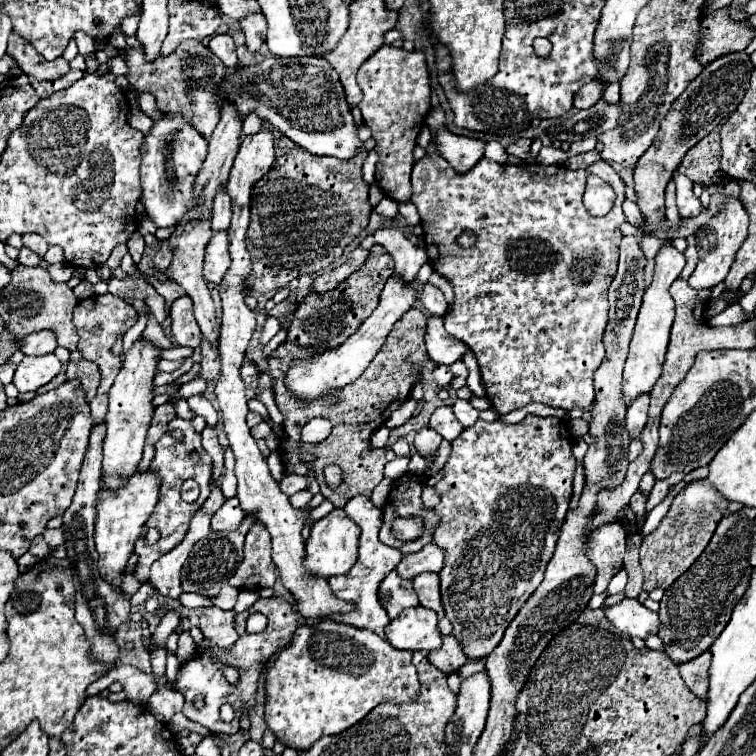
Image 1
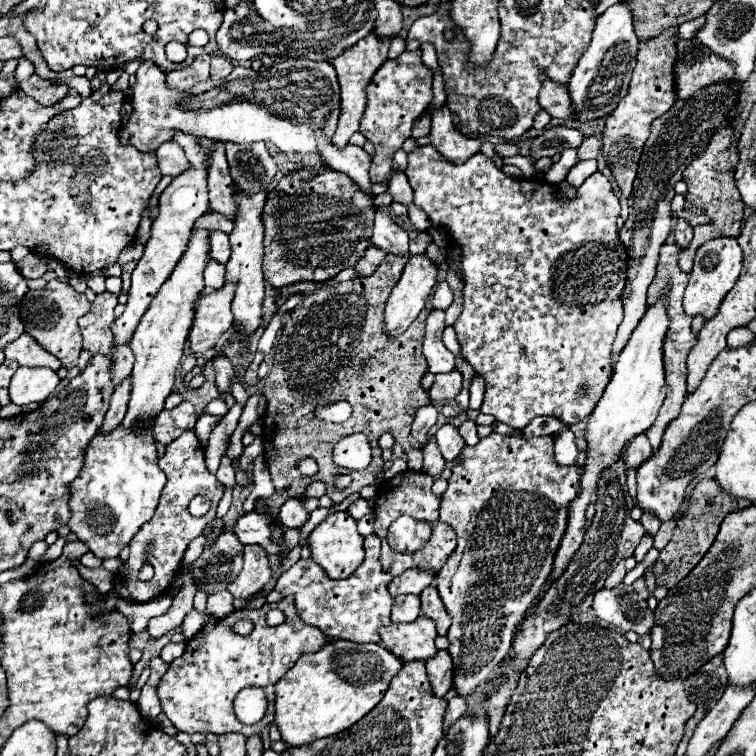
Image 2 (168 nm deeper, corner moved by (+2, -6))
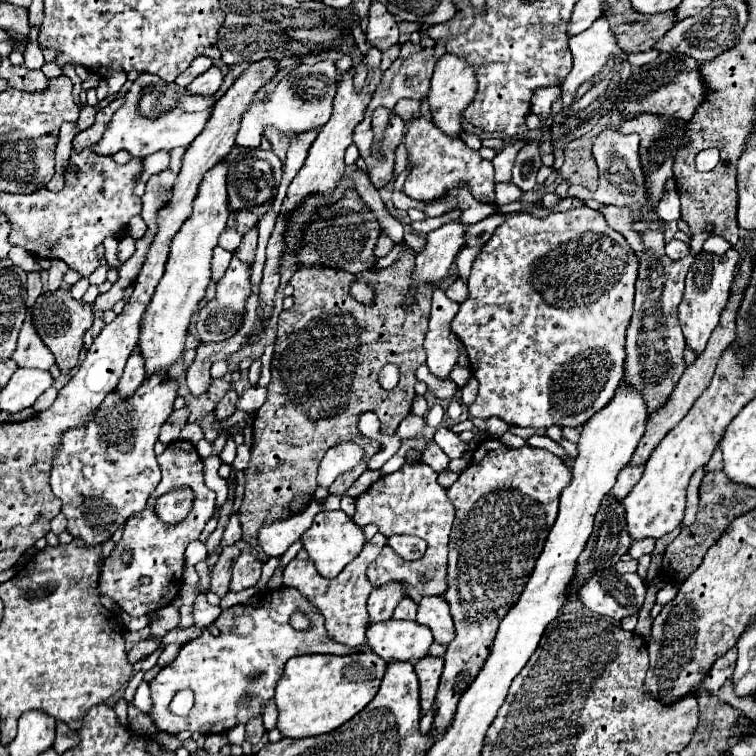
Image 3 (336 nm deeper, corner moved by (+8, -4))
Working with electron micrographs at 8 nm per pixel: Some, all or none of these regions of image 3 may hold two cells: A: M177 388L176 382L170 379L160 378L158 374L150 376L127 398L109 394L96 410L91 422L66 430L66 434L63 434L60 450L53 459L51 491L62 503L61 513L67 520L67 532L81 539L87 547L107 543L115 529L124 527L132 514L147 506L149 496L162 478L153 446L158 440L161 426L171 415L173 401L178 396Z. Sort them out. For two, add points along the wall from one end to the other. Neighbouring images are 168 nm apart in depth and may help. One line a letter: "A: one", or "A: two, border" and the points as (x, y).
A: one

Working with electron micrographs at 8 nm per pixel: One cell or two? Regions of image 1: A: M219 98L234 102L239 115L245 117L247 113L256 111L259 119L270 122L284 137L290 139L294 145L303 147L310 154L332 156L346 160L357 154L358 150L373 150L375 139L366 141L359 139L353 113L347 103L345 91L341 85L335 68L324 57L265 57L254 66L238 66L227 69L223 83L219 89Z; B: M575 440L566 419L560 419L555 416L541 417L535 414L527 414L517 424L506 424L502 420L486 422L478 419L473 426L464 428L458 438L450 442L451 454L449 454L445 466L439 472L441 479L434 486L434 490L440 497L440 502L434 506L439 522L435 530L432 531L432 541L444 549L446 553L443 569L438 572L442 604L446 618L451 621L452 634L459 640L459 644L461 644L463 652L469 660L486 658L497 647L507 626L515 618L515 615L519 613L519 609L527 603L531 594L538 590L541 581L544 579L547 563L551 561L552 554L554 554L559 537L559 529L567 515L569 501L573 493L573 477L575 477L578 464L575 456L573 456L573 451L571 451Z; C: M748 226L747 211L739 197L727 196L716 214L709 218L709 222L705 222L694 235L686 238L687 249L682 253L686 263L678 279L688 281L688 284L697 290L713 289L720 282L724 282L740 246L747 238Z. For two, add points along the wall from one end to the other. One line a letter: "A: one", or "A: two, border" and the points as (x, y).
A: one
B: one
C: two, border (694, 235), (697, 261), (688, 277), (688, 281)

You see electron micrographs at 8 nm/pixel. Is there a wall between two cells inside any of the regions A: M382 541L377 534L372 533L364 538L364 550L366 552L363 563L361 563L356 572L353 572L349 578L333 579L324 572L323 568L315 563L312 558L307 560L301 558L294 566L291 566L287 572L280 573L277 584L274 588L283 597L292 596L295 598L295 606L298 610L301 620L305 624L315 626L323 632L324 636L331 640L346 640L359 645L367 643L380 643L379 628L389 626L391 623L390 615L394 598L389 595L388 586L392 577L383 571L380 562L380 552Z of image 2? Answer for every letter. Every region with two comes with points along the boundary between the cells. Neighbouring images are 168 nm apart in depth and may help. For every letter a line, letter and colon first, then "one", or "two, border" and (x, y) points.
A: one

